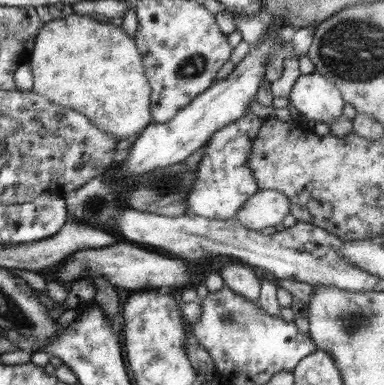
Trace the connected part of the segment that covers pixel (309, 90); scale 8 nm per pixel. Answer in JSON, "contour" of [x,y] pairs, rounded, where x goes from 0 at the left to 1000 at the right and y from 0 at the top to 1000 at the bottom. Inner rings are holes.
{"contour":[[[823,184],[776,200],[753,257],[779,296],[852,325],[893,299],[901,268],[870,213]]]}

